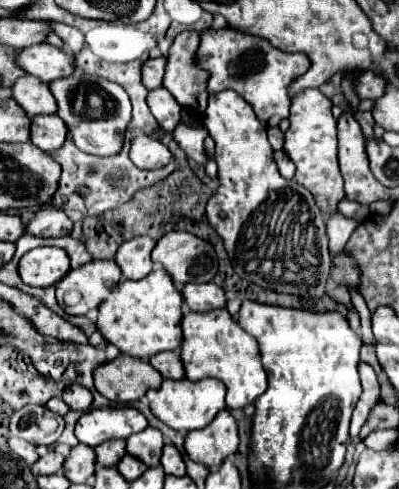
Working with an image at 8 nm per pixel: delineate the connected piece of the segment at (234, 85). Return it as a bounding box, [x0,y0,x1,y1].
[194,27,310,127]

